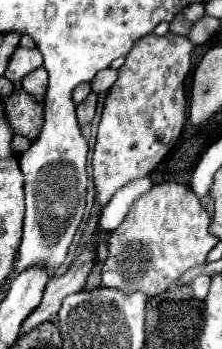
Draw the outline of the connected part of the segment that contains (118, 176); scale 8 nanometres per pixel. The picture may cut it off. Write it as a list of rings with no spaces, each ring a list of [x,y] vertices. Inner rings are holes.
[[[168,33],[164,37],[158,35],[146,35],[142,37],[132,51],[126,57],[126,63],[120,67],[120,77],[112,85],[106,97],[106,105],[102,111],[96,147],[92,155],[92,177],[98,193],[98,207],[102,209],[114,195],[114,191],[122,189],[126,183],[132,183],[134,179],[148,177],[166,157],[166,153],[176,145],[180,139],[180,133],[186,123],[186,75],[190,71],[190,57],[192,57],[192,43],[188,37]]]

